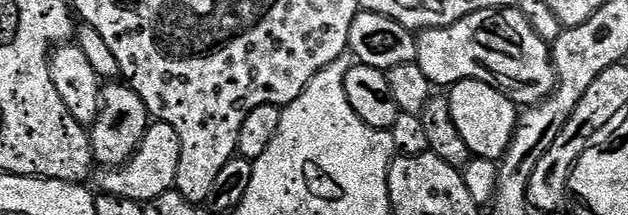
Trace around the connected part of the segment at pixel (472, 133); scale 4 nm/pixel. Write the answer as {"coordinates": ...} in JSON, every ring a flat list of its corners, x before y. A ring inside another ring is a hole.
{"coordinates":[[478,80,454,83,447,91,446,97,450,104,450,112,454,116,454,125,462,135,462,140,466,140,466,148,470,148,472,155,493,160,503,159,516,131,516,103,511,102,501,90]]}

